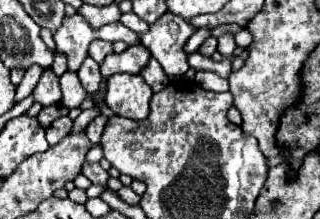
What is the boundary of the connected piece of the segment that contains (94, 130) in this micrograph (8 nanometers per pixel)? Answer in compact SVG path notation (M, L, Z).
M102 114L102 116L94 118L94 120L88 124L88 128L86 128L86 136L88 136L88 140L90 140L92 144L98 144L98 142L100 142L106 122L108 122L108 118Z

